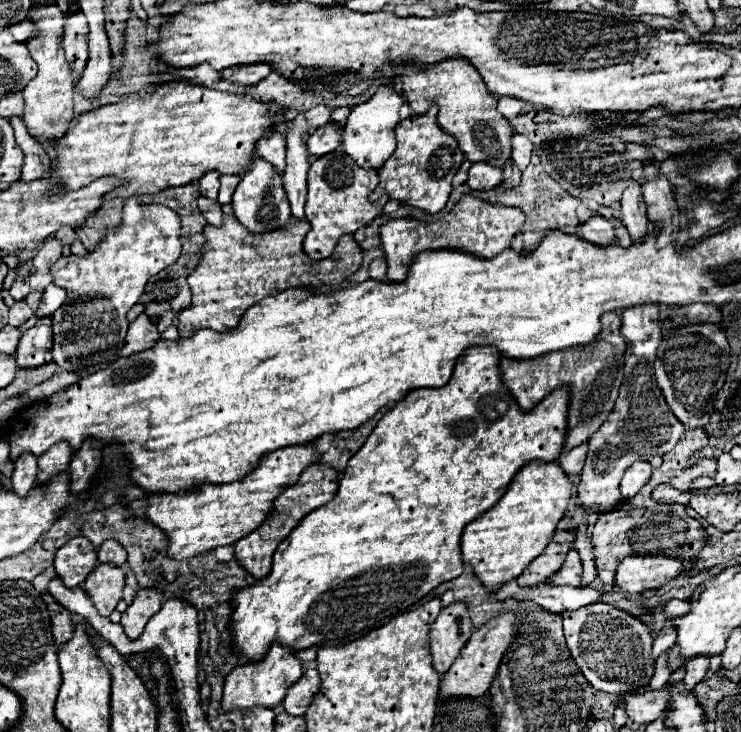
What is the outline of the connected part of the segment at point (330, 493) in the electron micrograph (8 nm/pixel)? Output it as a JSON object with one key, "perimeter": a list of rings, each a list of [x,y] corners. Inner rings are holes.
{"perimeter":[[[315,462],[311,466],[307,466],[303,470],[303,474],[299,476],[299,482],[295,486],[289,486],[275,502],[273,502],[273,512],[269,512],[269,516],[265,518],[265,522],[253,530],[251,534],[247,534],[245,538],[237,540],[233,544],[235,548],[235,558],[237,562],[253,576],[253,578],[263,578],[269,574],[271,570],[271,558],[273,558],[273,552],[275,548],[279,546],[279,542],[283,538],[289,536],[289,532],[299,524],[299,520],[309,514],[311,510],[331,502],[331,498],[335,496],[337,492],[337,486],[339,486],[339,472],[335,472],[335,468],[327,466],[327,464],[321,464],[321,462]]]}

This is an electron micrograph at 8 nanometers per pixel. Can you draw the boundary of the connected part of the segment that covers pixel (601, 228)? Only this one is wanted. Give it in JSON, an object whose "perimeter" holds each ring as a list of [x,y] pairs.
{"perimeter":[[[591,216],[587,222],[581,222],[577,226],[577,230],[581,232],[579,236],[593,242],[593,244],[611,244],[615,242],[615,232],[613,232],[613,224],[603,218],[603,216]]]}

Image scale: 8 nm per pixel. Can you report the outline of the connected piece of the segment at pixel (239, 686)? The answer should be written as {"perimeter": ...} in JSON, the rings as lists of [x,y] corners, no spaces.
{"perimeter":[[[277,642],[271,646],[271,650],[267,652],[267,656],[259,662],[245,662],[245,664],[237,664],[229,676],[225,678],[225,688],[223,688],[223,700],[221,700],[221,708],[225,712],[233,712],[233,710],[247,710],[253,706],[265,706],[265,708],[275,708],[283,702],[287,690],[291,688],[291,684],[295,684],[303,674],[303,666],[297,660],[295,652],[291,648],[279,646]]]}

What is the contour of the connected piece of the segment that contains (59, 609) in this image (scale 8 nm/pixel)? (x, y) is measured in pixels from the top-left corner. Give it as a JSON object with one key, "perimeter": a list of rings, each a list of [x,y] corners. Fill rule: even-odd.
{"perimeter":[[[49,592],[43,594],[43,600],[45,600],[45,604],[49,608],[49,614],[51,614],[55,644],[59,646],[59,644],[67,642],[73,634],[73,624],[75,624],[73,616],[71,616],[71,612],[67,612],[67,608],[63,608],[59,602],[55,602],[55,598]]]}

